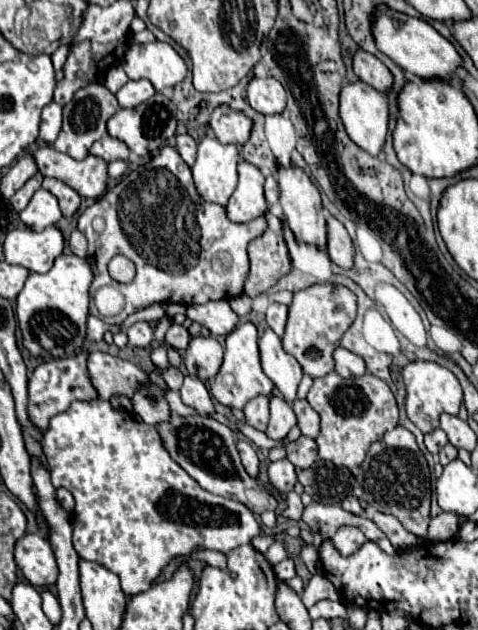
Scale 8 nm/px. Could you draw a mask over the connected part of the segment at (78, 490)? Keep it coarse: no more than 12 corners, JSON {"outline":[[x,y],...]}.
{"outline":[[75,401],[43,435],[73,545],[147,591],[261,533],[155,427]]}

